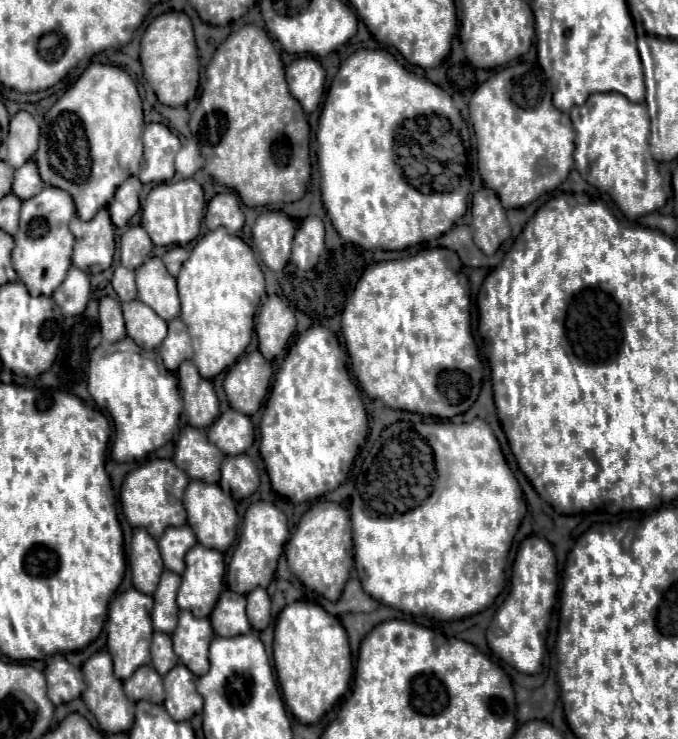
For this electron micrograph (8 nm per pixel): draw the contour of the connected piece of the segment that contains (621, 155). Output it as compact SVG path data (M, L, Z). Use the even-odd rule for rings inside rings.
M598 93L590 95L584 105L572 107L570 119L576 129L574 161L582 179L608 193L628 219L640 217L644 213L640 199L644 193L646 151L650 137L646 105L632 103L618 93Z

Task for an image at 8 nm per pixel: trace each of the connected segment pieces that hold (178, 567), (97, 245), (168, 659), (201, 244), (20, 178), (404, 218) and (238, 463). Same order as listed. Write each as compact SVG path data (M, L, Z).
M188 525L182 527L168 527L162 537L158 539L158 547L164 559L164 567L174 573L184 571L184 555L190 547L194 547L196 535L190 531Z
M100 209L90 221L74 217L70 221L70 231L76 237L72 263L78 269L86 273L100 273L112 265L116 243L108 209Z
M154 633L152 637L152 665L160 675L166 675L166 671L170 671L170 667L174 667L178 663L178 657L174 655L172 649L172 639L166 633Z
M218 227L198 239L176 281L182 303L180 319L192 337L192 361L204 379L214 379L246 351L252 339L254 313L264 295L264 273L244 241Z
M32 159L28 163L24 163L20 169L16 169L14 185L12 185L14 195L18 195L24 201L24 199L38 195L38 191L42 191L42 189L44 189L44 183L42 183L42 179L38 175L38 167Z
M360 49L340 65L320 113L316 155L322 179L322 203L332 227L344 241L362 249L398 251L444 235L460 217L464 217L470 193L470 173L466 173L462 141L458 135L452 135L450 127L448 131L442 127L450 123L454 131L466 131L466 123L454 107L452 97L432 81L410 73L392 53L384 49Z
M234 455L224 459L220 487L234 501L250 497L258 489L258 485L260 485L258 471L254 461L248 455Z

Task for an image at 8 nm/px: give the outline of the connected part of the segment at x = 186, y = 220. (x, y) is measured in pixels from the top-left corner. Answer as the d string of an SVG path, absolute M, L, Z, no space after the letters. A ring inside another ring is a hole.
M182 179L176 183L156 185L142 207L142 227L154 241L154 245L188 245L200 233L200 221L204 217L204 191L194 179Z

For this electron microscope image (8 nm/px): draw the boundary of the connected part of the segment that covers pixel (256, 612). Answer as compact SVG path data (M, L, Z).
M258 587L254 589L248 597L248 607L246 607L246 615L250 619L250 625L254 631L262 631L266 629L266 625L270 623L270 597L266 593L266 589Z

